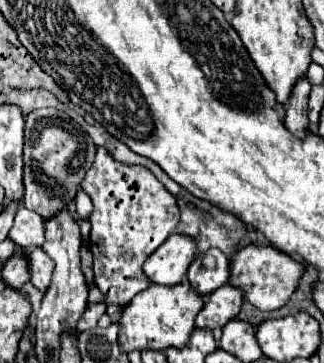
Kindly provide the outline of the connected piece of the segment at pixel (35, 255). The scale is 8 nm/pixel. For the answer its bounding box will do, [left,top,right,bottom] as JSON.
[22,248,52,292]

